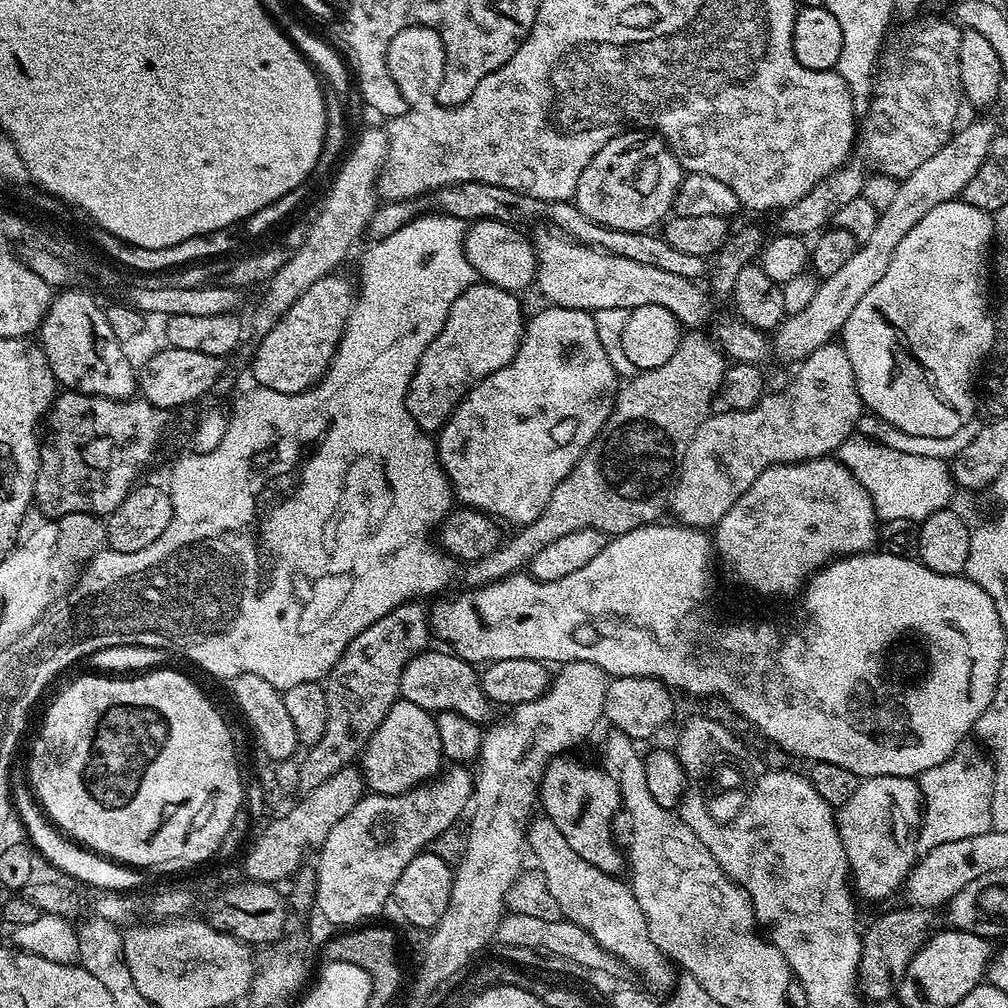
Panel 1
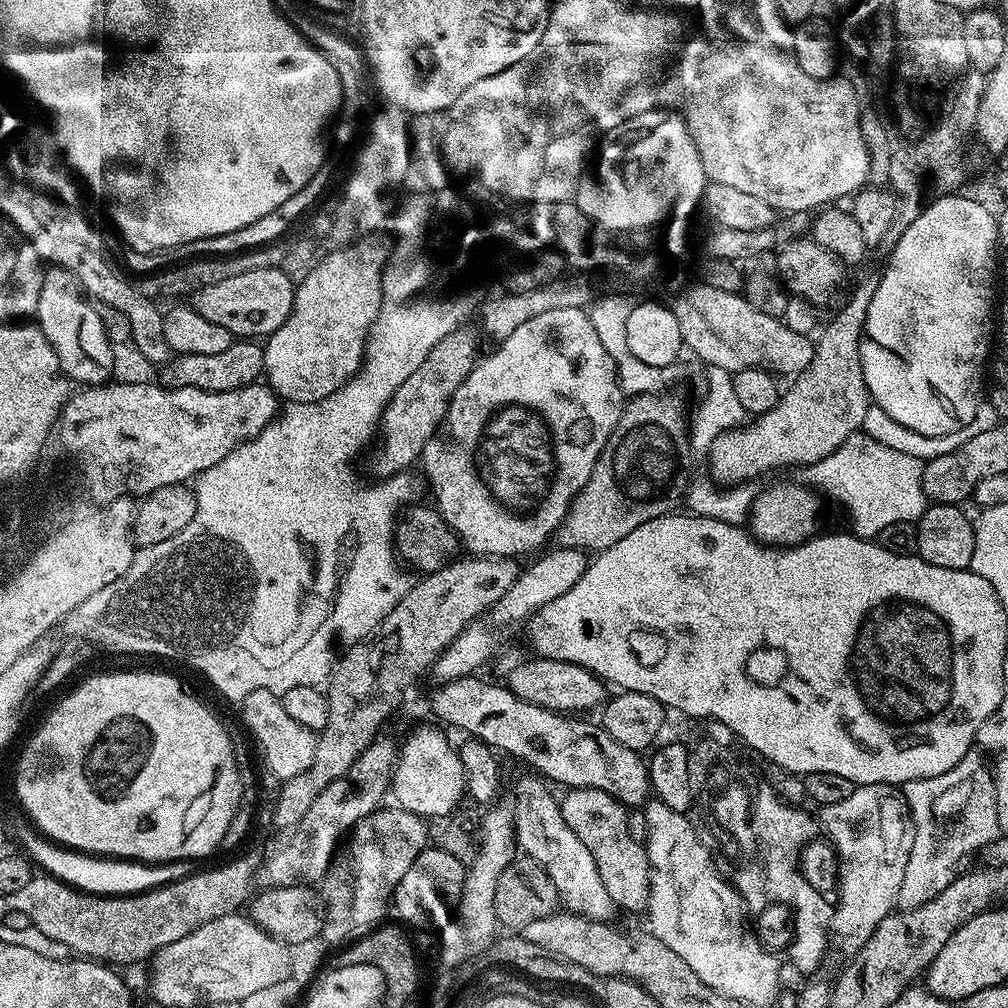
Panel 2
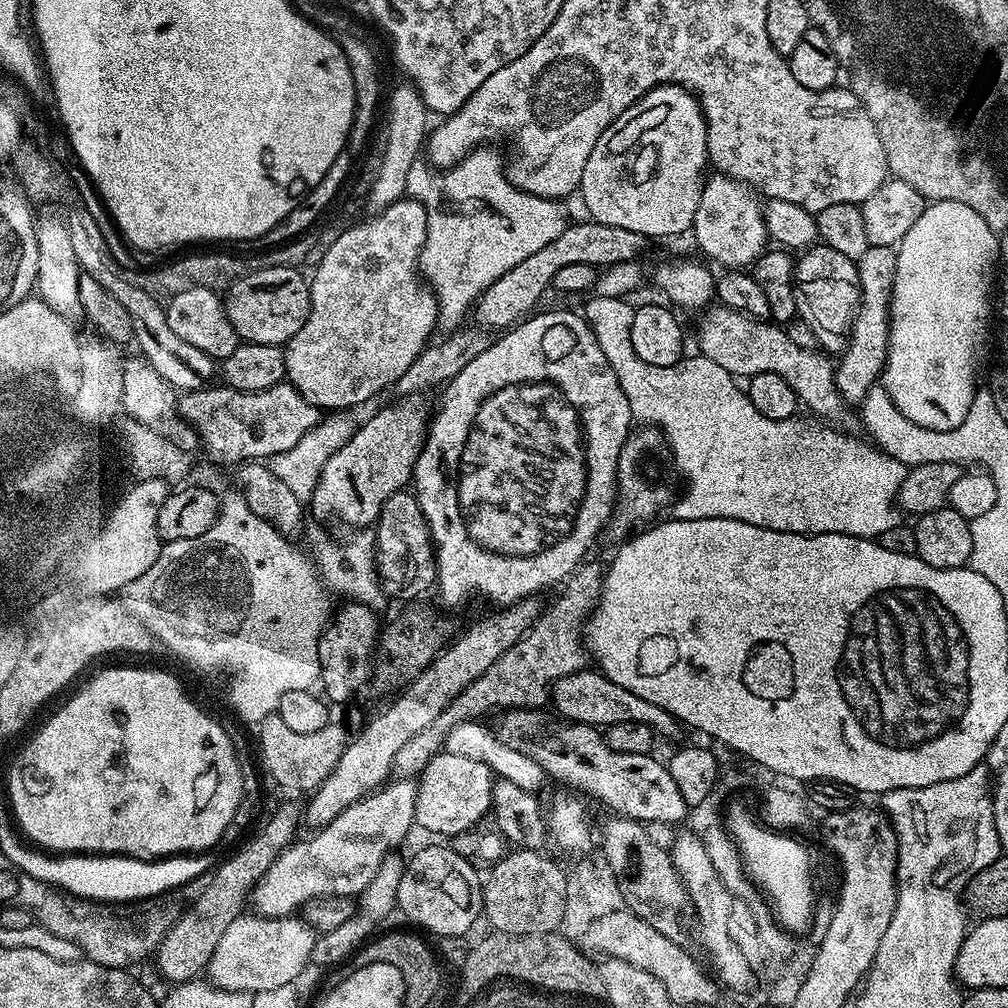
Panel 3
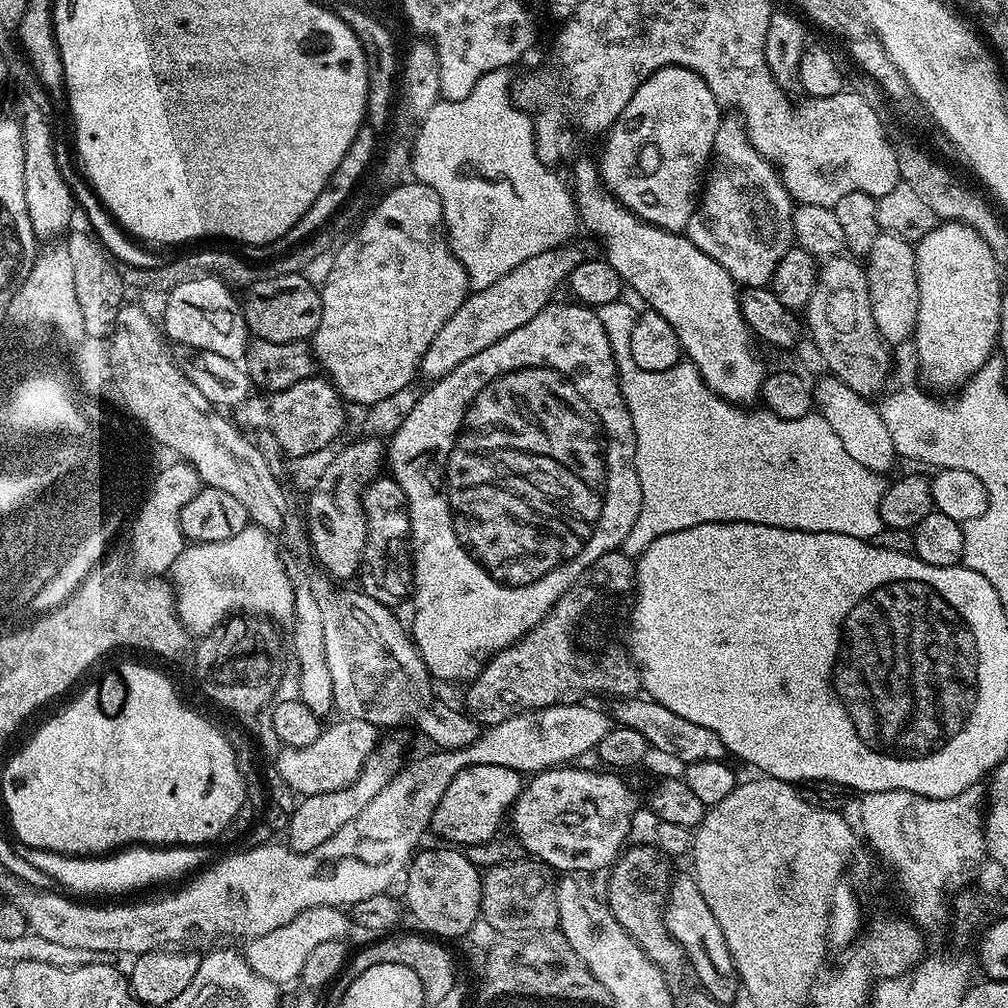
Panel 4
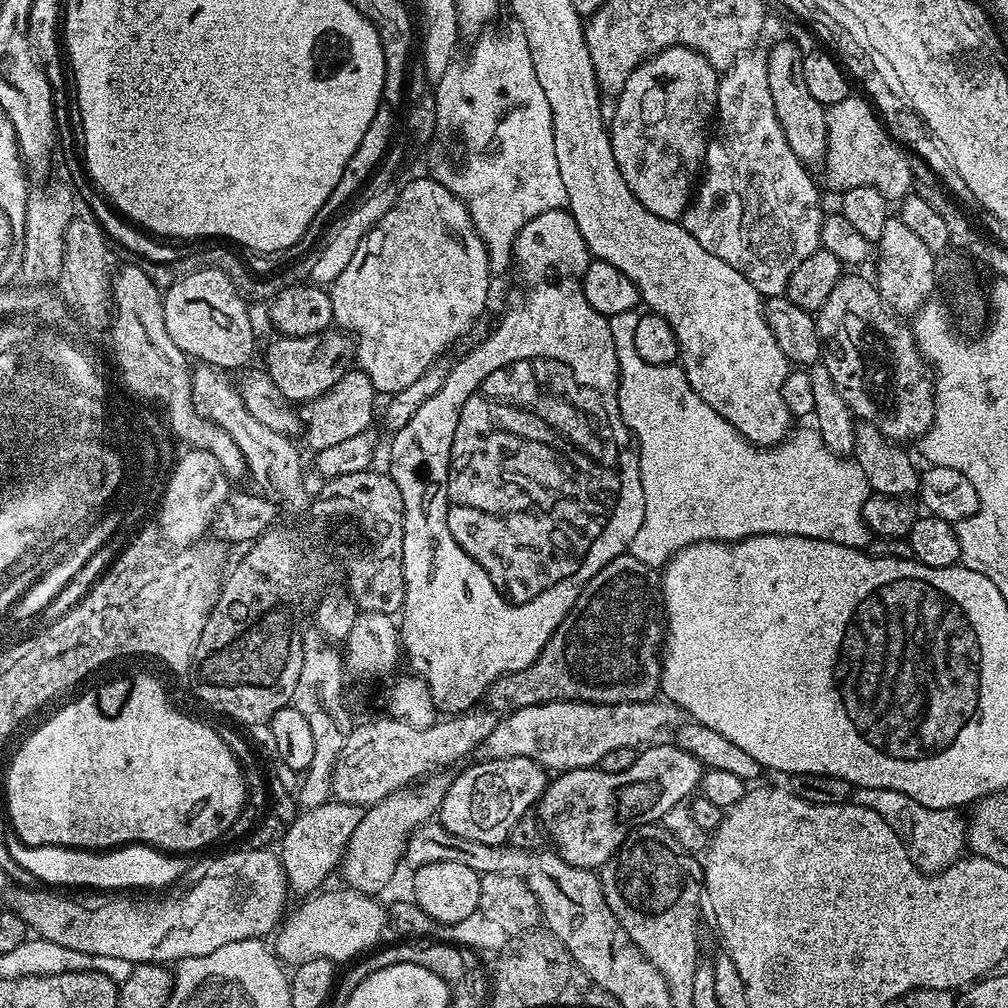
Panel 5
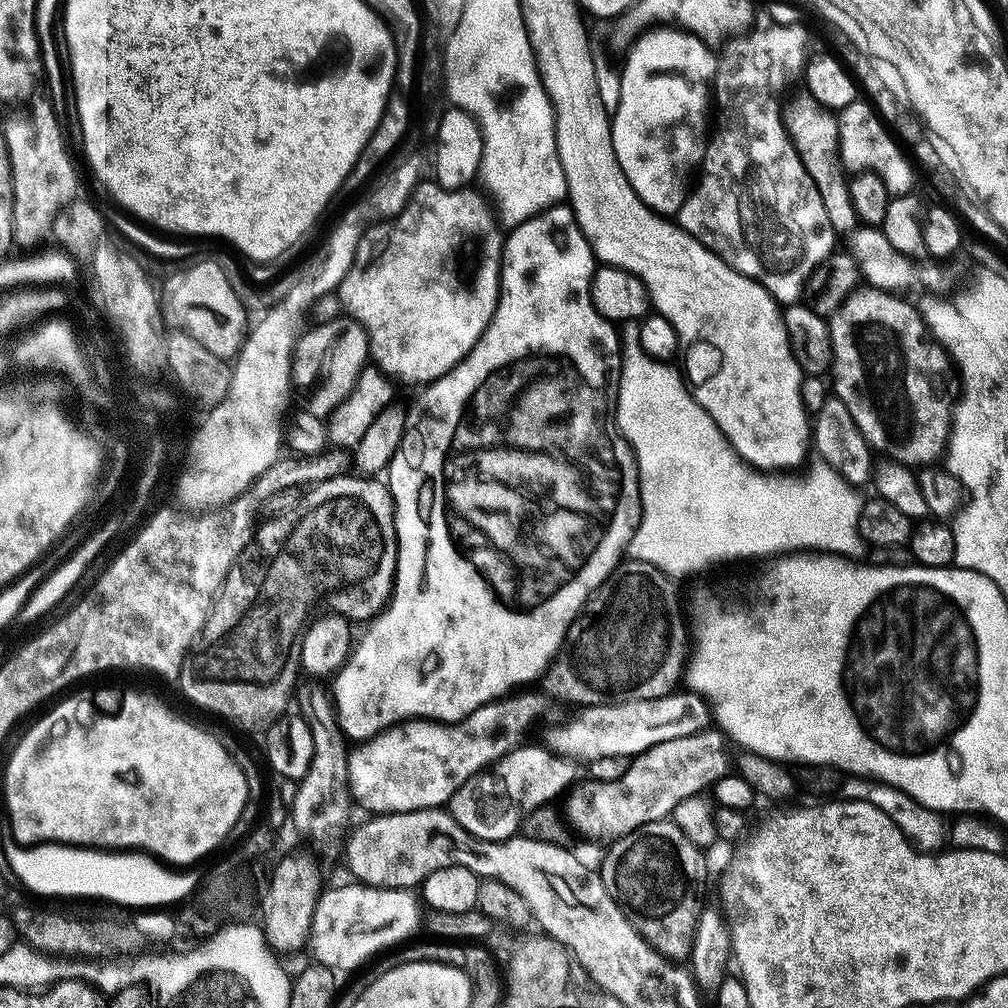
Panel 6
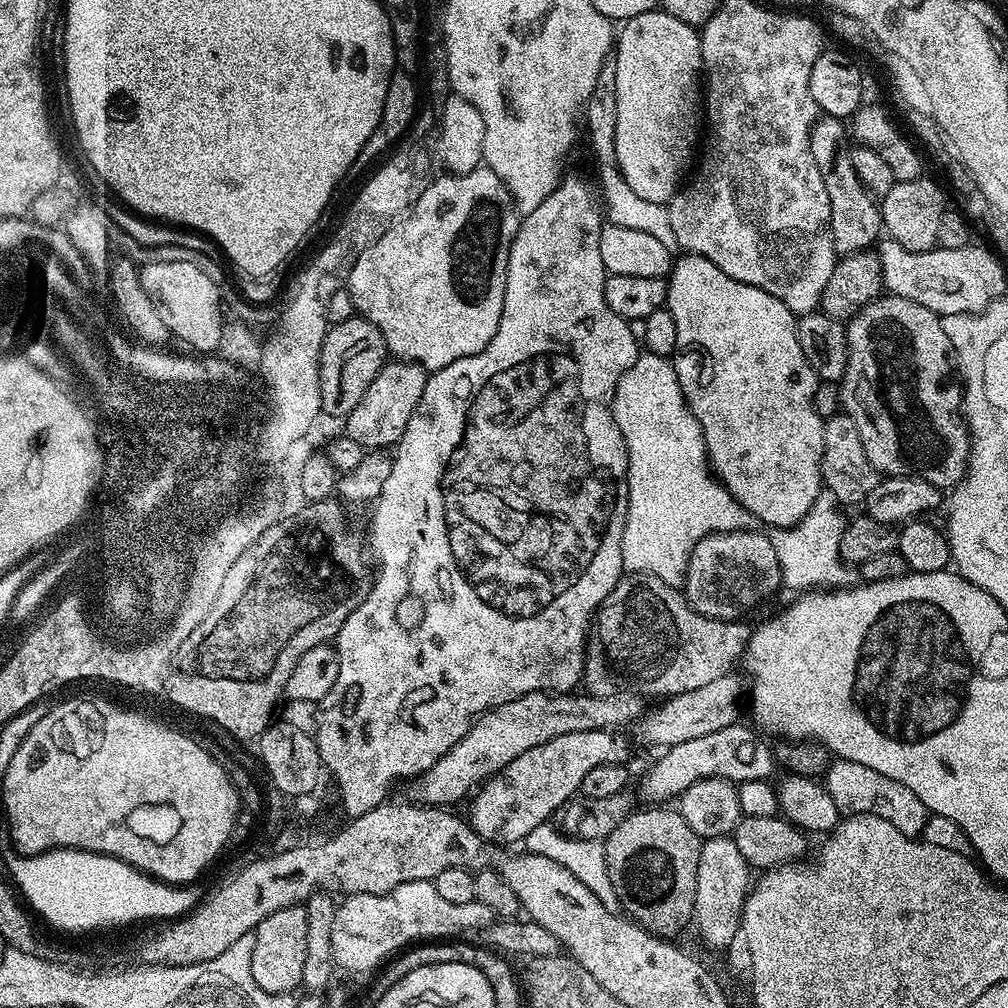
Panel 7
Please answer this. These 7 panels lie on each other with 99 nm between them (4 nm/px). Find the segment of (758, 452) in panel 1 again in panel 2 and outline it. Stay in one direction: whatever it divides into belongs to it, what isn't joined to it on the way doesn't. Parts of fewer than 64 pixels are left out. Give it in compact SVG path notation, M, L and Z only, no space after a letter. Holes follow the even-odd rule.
M879 275L864 276L856 284L852 297L836 312L836 317L819 333L820 340L815 341L816 349L810 366L791 381L789 388L780 393L780 400L766 414L755 417L751 422L738 428L724 432L706 450L708 468L712 471L711 479L720 486L748 484L755 476L763 472L772 472L775 468L797 468L803 470L808 465L834 454L846 438L850 438L864 427L866 410L870 406L870 397L866 378L862 374L862 358L860 357L860 338L864 334L866 310L870 306L870 298L874 298L874 290L880 281Z

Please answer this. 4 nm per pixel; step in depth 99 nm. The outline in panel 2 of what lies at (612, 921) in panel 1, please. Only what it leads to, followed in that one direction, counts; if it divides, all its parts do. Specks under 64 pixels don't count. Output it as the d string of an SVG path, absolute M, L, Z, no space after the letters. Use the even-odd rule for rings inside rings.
M536 774L520 776L516 780L516 805L511 805L513 826L519 851L527 859L538 862L550 874L550 882L560 895L560 904L567 911L576 912L591 920L611 921L618 912L615 902L598 878L594 854L578 839L578 834L566 826L562 818L560 800L551 792L549 781Z

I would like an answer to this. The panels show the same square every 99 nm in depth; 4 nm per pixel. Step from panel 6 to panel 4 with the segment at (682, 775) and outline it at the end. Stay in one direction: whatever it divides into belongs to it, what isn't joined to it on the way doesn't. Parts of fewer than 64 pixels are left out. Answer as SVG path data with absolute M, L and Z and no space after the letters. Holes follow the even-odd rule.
M580 766L548 768L535 773L532 780L523 785L510 813L511 831L520 841L525 853L535 858L549 869L564 872L560 874L580 874L576 872L600 872L616 863L617 856L625 847L624 839L632 828L632 815L636 812L636 796L632 788L623 780L623 775L612 770L591 772Z

